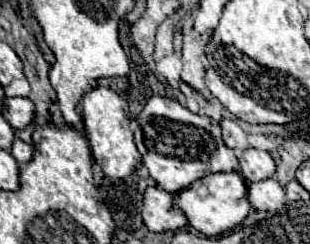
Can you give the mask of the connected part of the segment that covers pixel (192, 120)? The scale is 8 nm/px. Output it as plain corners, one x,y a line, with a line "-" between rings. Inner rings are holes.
151,97
147,101
137,117
135,145
143,155
143,165
149,175
161,189
171,193
187,189
193,181
205,175
237,169
237,157
233,149
223,143
219,123
205,115
195,115
167,97

